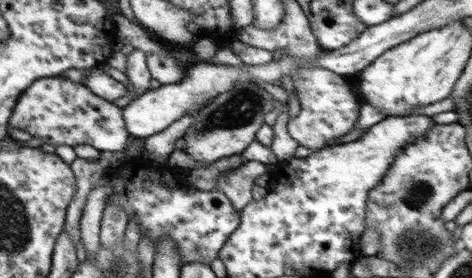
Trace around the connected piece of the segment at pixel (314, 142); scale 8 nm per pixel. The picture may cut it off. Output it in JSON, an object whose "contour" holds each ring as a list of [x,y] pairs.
{"contour":[[[304,64],[291,73],[293,86],[300,104],[300,112],[294,119],[287,122],[287,132],[302,147],[320,150],[333,146],[334,139],[350,133],[358,122],[361,97],[354,93],[349,78],[338,75],[322,66],[307,66]]]}

